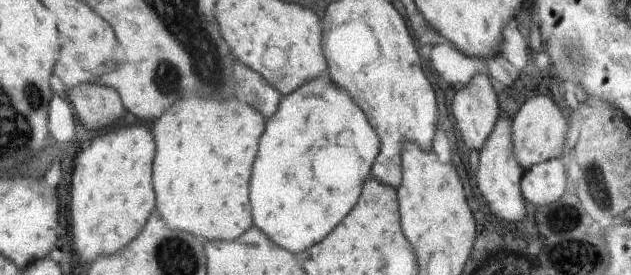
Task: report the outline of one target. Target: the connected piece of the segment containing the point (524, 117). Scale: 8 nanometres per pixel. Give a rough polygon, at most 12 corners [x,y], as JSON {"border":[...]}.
{"border":[[535,95],[512,115],[524,171],[557,158],[569,125],[553,98]]}

